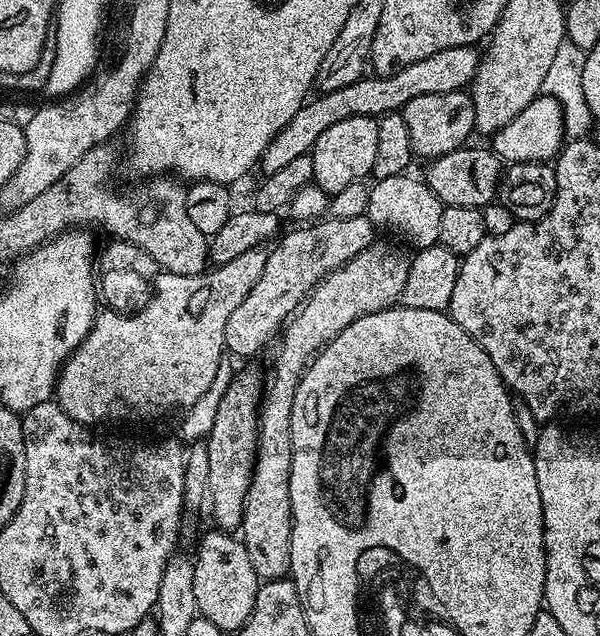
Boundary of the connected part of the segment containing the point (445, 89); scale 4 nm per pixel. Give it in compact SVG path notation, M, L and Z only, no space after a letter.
M456 45L454 48L444 48L433 56L428 56L418 63L408 64L392 73L388 77L371 75L372 77L360 77L347 84L346 87L336 88L332 92L319 94L317 101L309 99L303 107L278 131L278 135L266 147L264 156L260 158L259 168L265 174L278 171L278 167L286 167L294 155L299 157L311 154L314 143L326 127L341 122L342 119L352 117L380 117L389 112L401 110L410 99L422 94L451 93L459 88L469 86L474 78L479 65L480 55L473 46Z

